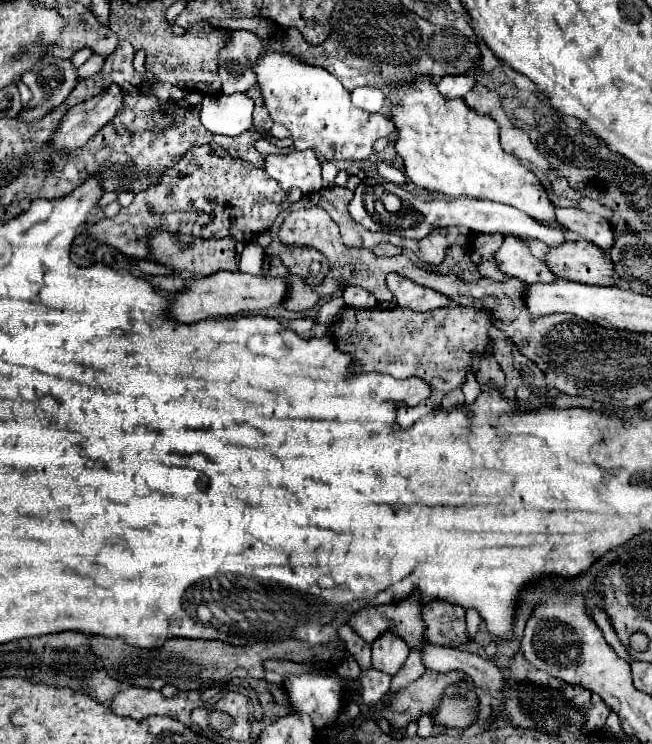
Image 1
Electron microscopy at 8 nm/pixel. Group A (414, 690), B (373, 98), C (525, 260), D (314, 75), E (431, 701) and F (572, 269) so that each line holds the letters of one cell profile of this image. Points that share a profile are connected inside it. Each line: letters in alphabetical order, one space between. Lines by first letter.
A E
B
C
D
F

